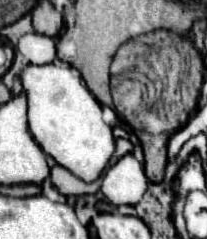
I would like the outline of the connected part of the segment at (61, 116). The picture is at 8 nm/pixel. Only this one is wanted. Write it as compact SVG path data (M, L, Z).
M29 63L21 73L21 83L27 95L29 131L41 149L75 177L95 181L115 151L115 139L101 117L101 105L85 87L81 73L67 63Z

